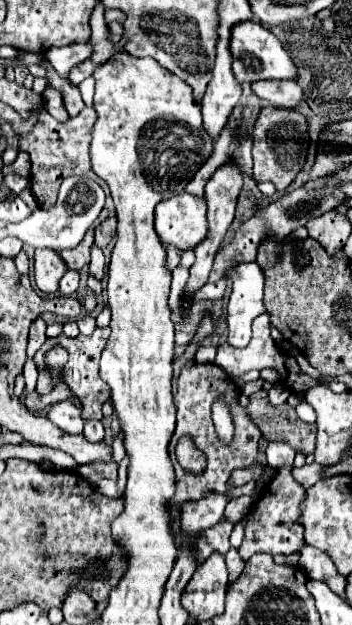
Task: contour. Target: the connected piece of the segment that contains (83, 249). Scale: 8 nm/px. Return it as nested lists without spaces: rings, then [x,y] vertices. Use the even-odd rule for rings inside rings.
[[[93,224],[76,248],[58,252],[60,257],[66,263],[68,269],[78,271],[89,264],[91,258],[91,246],[94,243],[95,228],[96,226]]]

